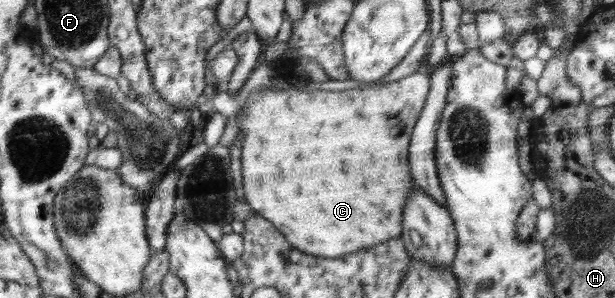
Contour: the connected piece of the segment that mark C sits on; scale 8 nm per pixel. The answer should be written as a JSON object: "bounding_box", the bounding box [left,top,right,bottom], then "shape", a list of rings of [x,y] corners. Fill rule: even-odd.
{"bounding_box":[238,58,430,258],"shape":[[[278,58],[268,63],[270,69],[269,77],[278,78],[281,82],[279,84],[280,88],[275,88],[275,90],[268,88],[252,90],[245,99],[243,114],[239,113],[238,133],[239,135],[243,135],[240,152],[242,184],[245,199],[252,209],[253,214],[268,219],[277,228],[277,231],[280,231],[285,236],[285,239],[289,240],[299,251],[326,258],[344,256],[345,254],[377,246],[391,238],[397,238],[403,231],[403,210],[405,210],[405,202],[409,198],[409,186],[413,183],[410,177],[408,149],[413,128],[419,119],[421,110],[423,110],[424,101],[430,90],[429,72],[420,70],[395,82],[383,86],[370,86],[365,89],[354,88],[337,92],[329,90],[309,90],[308,87],[299,89],[297,86],[291,86],[287,81],[284,81],[285,77],[284,73],[281,73],[281,66],[277,66],[283,64],[283,60],[282,58]],[[361,111],[363,111],[363,115],[365,115],[367,121],[371,119],[371,121],[381,121],[381,123],[361,123],[359,121],[361,119]]]}

